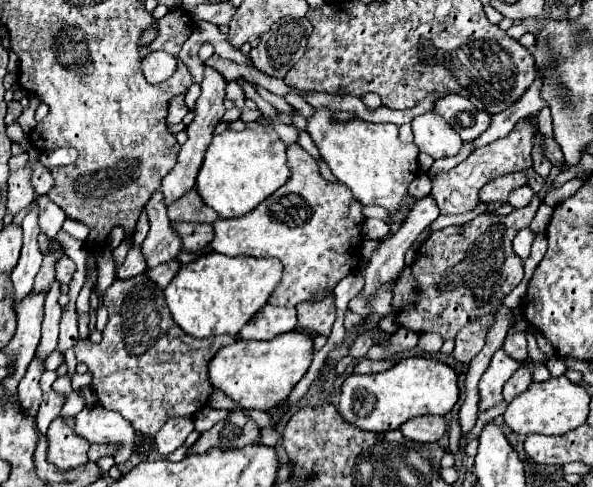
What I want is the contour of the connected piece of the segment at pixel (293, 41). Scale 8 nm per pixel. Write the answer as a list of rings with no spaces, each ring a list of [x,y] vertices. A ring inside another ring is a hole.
[[[307,19],[273,23],[259,39],[259,45],[249,53],[255,67],[265,75],[283,79],[285,73],[303,57],[311,31],[313,25]]]

